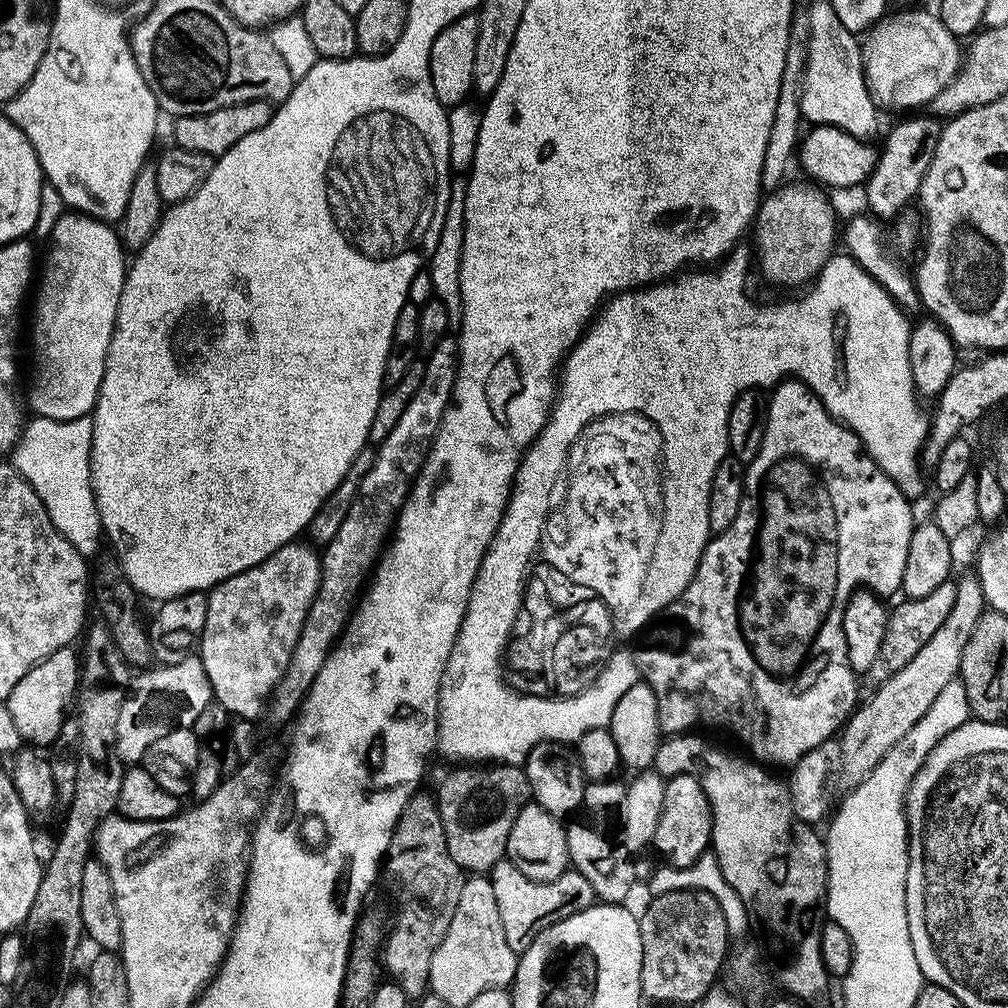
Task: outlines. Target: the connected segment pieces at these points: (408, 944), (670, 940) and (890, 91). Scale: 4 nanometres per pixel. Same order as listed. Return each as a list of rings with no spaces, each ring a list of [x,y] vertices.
[[[416,791],[406,802],[386,857],[386,872],[392,875],[396,887],[396,917],[390,920],[383,939],[382,968],[412,1002],[429,991],[430,962],[442,946],[450,922],[454,922],[454,910],[458,910],[458,897],[466,879],[464,869],[450,858],[437,797],[424,791]]]
[[[682,889],[680,892],[672,892],[662,894],[661,896],[653,896],[648,900],[649,904],[645,906],[644,913],[639,913],[638,919],[640,921],[640,933],[642,934],[642,974],[640,975],[640,990],[645,1001],[653,1000],[656,1004],[692,1004],[692,1006],[699,1005],[700,1001],[704,999],[705,994],[716,983],[716,975],[720,972],[720,967],[724,964],[724,954],[730,945],[728,937],[726,917],[722,914],[722,909],[718,904],[716,898],[712,897],[710,893],[696,891],[694,889]]]
[[[920,8],[917,12],[896,12],[893,16],[891,16],[891,14],[881,16],[879,22],[868,29],[862,40],[862,51],[864,54],[864,81],[868,87],[870,98],[876,103],[877,109],[884,110],[884,108],[889,108],[892,112],[902,112],[898,114],[904,114],[908,112],[906,111],[907,108],[914,108],[910,110],[920,110],[923,109],[920,108],[923,104],[924,107],[931,105],[932,99],[955,78],[957,72],[960,70],[960,65],[962,63],[962,44],[961,48],[960,44],[961,41],[953,36],[950,30],[946,30],[946,26],[941,22],[939,15],[937,15],[935,11],[927,12],[926,9]]]

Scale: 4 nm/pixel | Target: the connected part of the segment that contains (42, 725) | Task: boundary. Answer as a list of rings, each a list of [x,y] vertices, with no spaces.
[[[69,646],[62,650],[54,650],[54,654],[50,654],[50,658],[46,658],[42,662],[38,662],[30,670],[30,674],[26,674],[26,678],[22,678],[22,682],[18,682],[18,686],[14,686],[14,690],[10,690],[6,701],[10,710],[10,718],[14,718],[14,726],[18,726],[18,732],[23,741],[30,743],[32,746],[40,746],[36,744],[52,744],[60,736],[60,731],[64,728],[64,719],[68,716],[68,707],[72,704],[72,699],[77,699],[78,689],[82,684],[82,660],[78,655],[75,647]]]

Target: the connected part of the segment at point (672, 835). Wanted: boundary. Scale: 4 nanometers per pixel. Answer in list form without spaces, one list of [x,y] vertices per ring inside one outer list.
[[[682,772],[673,777],[665,786],[661,817],[652,843],[655,850],[660,851],[660,860],[665,865],[684,868],[698,862],[699,856],[709,851],[712,842],[712,807],[699,776]]]

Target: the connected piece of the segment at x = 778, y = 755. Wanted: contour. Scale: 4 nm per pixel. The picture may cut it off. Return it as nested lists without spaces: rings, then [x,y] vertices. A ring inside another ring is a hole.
[[[785,378],[771,389],[768,396],[768,417],[766,418],[766,434],[762,434],[762,446],[758,450],[758,454],[753,458],[751,464],[747,465],[744,473],[744,497],[742,498],[742,506],[738,510],[738,518],[734,518],[734,522],[725,532],[717,532],[709,539],[704,552],[700,556],[698,562],[698,570],[694,570],[694,578],[690,582],[690,586],[686,586],[686,590],[682,590],[682,594],[678,598],[674,598],[674,602],[670,602],[670,606],[666,606],[660,611],[660,615],[648,625],[643,633],[644,641],[637,646],[634,651],[634,659],[636,668],[640,671],[643,683],[648,684],[658,698],[658,718],[660,719],[660,731],[664,734],[688,734],[693,731],[695,724],[705,724],[708,728],[725,728],[728,732],[733,732],[746,747],[747,751],[759,763],[765,766],[773,766],[772,764],[788,764],[787,766],[795,766],[806,754],[810,754],[810,750],[814,750],[818,746],[822,746],[822,742],[833,739],[848,723],[848,717],[856,711],[858,707],[858,699],[856,700],[856,680],[858,674],[850,666],[850,658],[848,657],[848,647],[846,646],[846,634],[844,633],[844,609],[848,607],[848,599],[852,597],[853,592],[861,588],[870,592],[875,592],[881,598],[892,596],[895,592],[901,591],[900,583],[902,582],[902,574],[906,574],[906,558],[910,550],[910,538],[914,527],[914,519],[912,520],[912,504],[913,501],[904,495],[904,492],[897,486],[891,478],[885,474],[878,466],[878,462],[874,462],[874,458],[864,448],[864,443],[856,437],[856,433],[846,424],[841,424],[839,420],[834,419],[830,413],[824,409],[824,404],[816,397],[816,393],[812,392],[808,387],[795,378]]]

